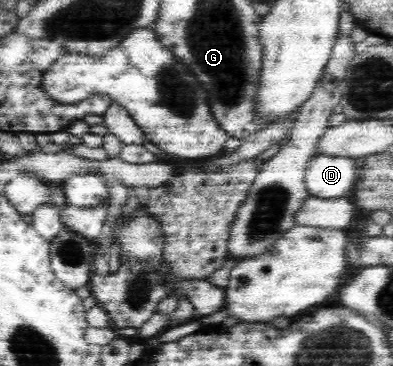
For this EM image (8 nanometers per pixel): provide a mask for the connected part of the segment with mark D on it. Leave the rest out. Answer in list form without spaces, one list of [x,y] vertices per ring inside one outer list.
[[[318,154],[305,172],[309,196],[326,199],[349,196],[356,186],[362,163],[363,158]]]

